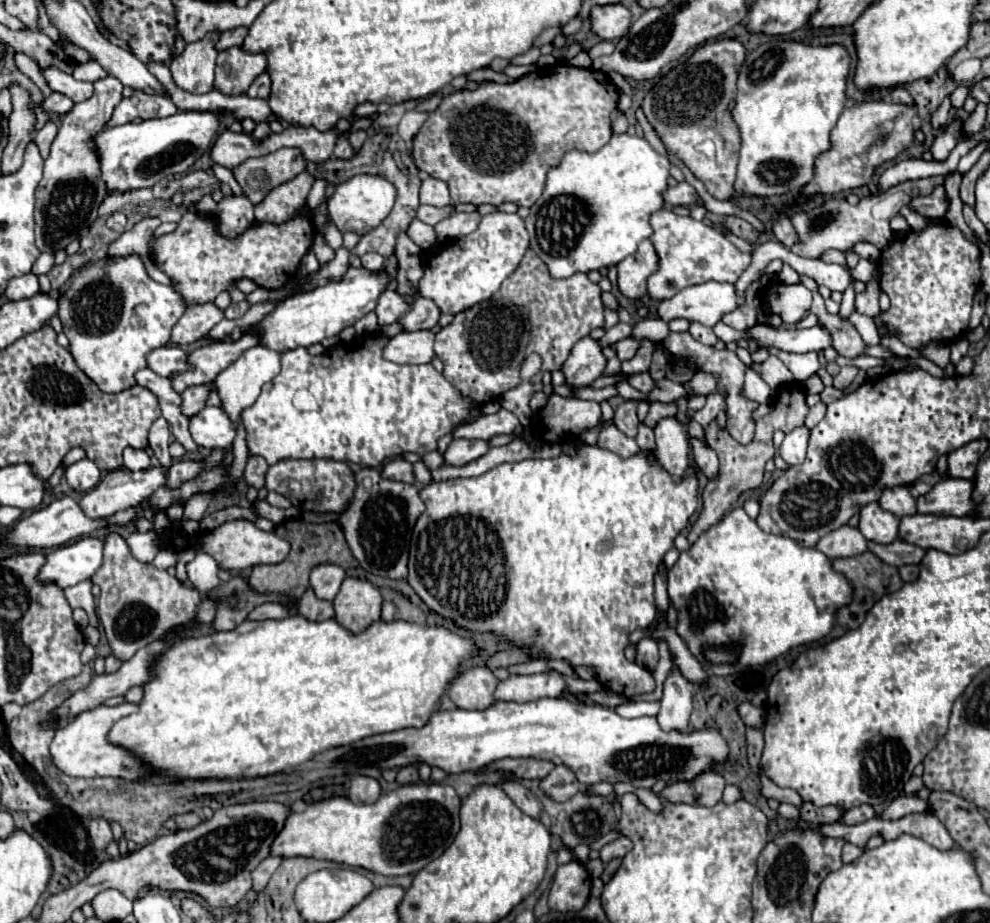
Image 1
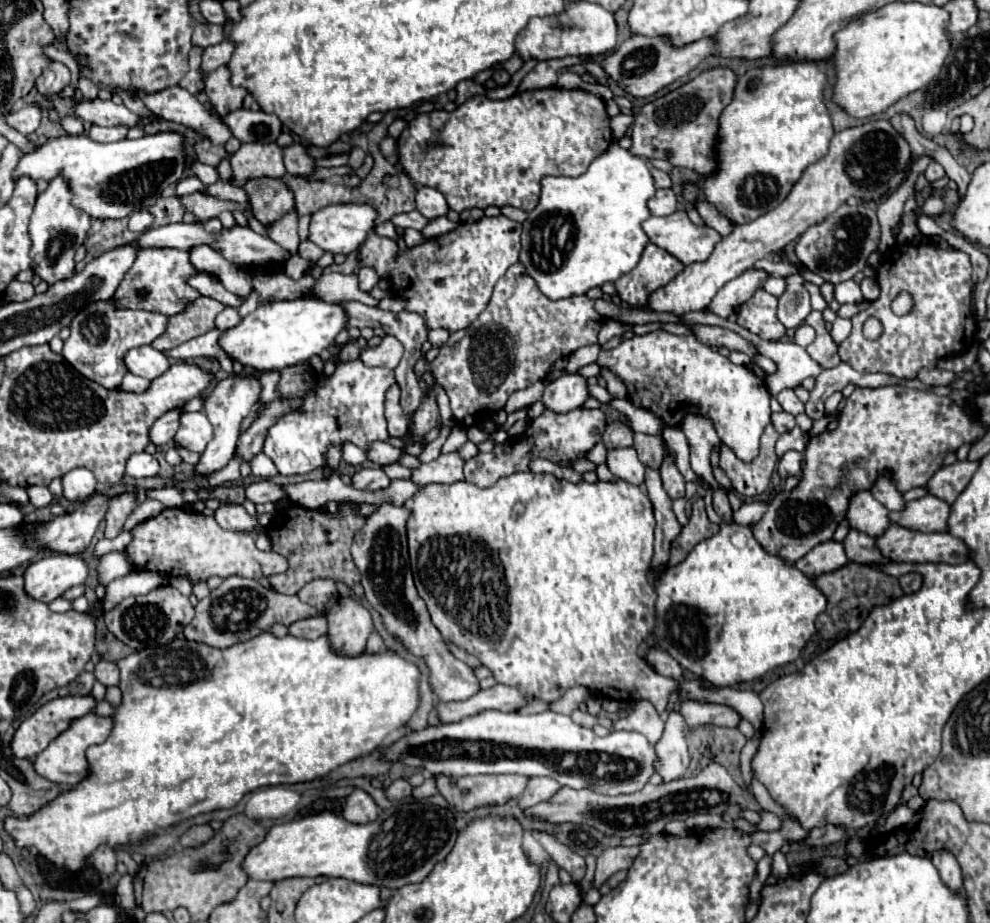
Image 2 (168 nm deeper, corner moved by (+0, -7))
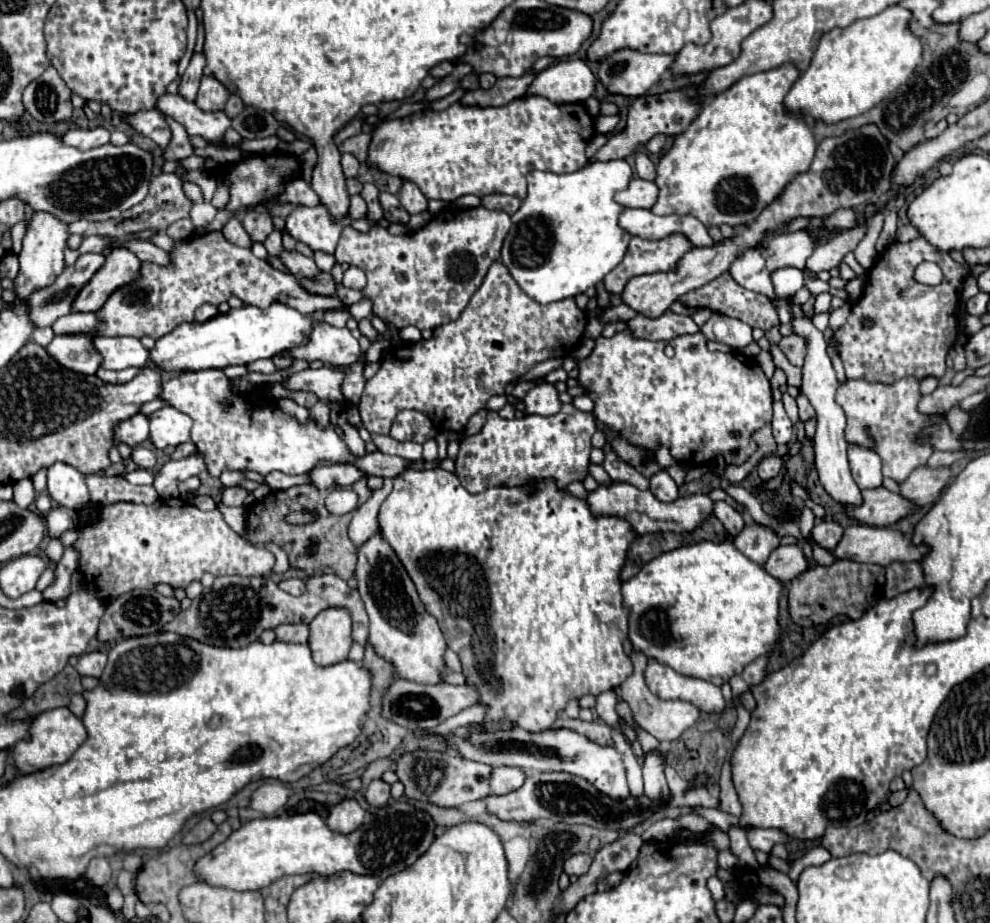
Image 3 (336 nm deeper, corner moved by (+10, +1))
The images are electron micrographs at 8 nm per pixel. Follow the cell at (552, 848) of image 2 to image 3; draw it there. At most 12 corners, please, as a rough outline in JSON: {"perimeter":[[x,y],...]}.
{"perimeter":[[580,853],[564,863],[568,875],[588,873],[592,857]]}

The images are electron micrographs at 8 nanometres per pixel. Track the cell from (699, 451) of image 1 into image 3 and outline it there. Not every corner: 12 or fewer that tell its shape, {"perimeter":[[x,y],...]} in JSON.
{"perimeter":[[724,501],[714,503],[714,513],[730,537],[746,525],[742,515]]}

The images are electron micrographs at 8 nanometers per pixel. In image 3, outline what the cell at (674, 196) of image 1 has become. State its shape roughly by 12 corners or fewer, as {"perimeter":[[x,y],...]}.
{"perimeter":[[634,177],[616,193],[622,207],[650,209],[658,199],[652,181]]}

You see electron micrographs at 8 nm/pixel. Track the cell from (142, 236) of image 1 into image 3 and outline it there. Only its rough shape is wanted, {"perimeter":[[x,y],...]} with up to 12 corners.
{"perimeter":[[86,253],[64,267],[52,287],[28,299],[32,323],[52,325],[72,311],[80,287],[102,267]]}

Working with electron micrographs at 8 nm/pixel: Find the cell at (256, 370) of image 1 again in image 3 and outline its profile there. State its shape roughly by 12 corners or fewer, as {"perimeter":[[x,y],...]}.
{"perimeter":[[194,453],[168,461],[154,477],[162,499],[180,497],[178,483],[204,471],[204,457]]}

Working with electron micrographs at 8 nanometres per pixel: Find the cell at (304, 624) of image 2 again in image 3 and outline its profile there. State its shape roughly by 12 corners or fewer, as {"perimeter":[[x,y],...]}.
{"perimeter":[[280,625],[276,639],[282,643],[306,643],[308,625]]}

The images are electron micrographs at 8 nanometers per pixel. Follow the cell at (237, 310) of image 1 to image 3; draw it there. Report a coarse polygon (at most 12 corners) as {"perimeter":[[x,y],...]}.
{"perimeter":[[202,305],[196,309],[196,321],[204,323],[218,315],[218,307]]}

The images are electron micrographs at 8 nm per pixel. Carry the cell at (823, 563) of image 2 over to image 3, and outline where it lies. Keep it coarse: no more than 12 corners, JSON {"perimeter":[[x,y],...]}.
{"perimeter":[[798,545],[776,547],[764,571],[782,583],[808,569]]}

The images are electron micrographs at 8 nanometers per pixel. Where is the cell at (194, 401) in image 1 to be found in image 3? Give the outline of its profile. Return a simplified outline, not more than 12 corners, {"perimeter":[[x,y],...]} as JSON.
{"perimeter":[[138,413],[114,427],[114,443],[136,447],[148,439],[148,417]]}

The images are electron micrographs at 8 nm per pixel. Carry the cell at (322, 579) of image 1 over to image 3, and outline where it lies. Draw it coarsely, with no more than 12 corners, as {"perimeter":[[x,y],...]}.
{"perimeter":[[284,579],[278,587],[290,595],[304,593],[302,579]]}

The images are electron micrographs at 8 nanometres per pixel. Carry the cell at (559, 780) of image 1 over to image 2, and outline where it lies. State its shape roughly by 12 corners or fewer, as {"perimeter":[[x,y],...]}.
{"perimeter":[[532,777],[520,795],[524,809],[548,801],[560,791],[550,777]]}

